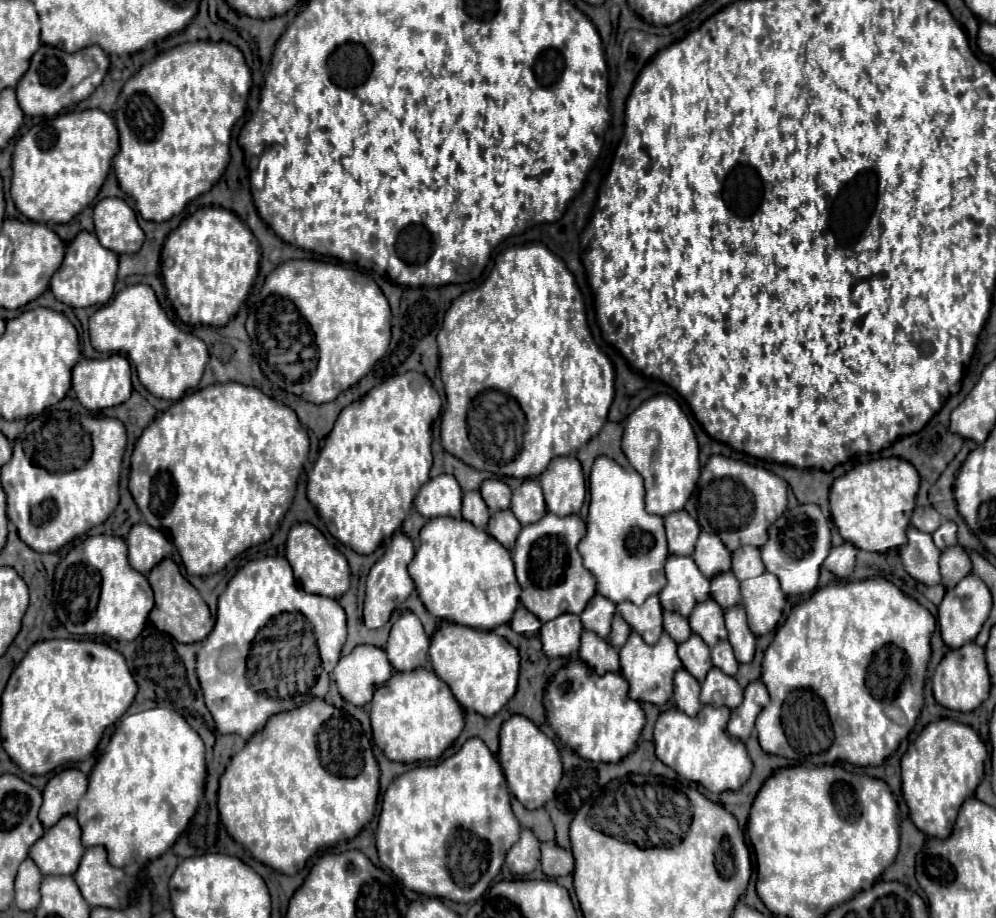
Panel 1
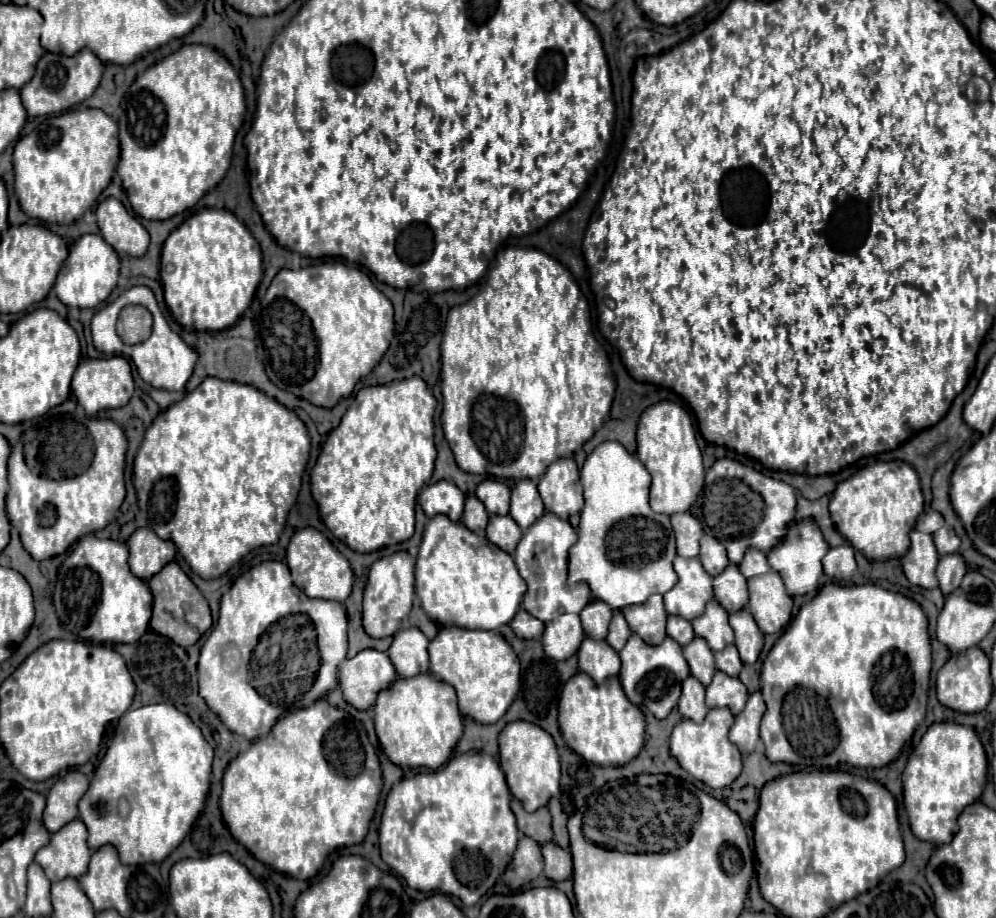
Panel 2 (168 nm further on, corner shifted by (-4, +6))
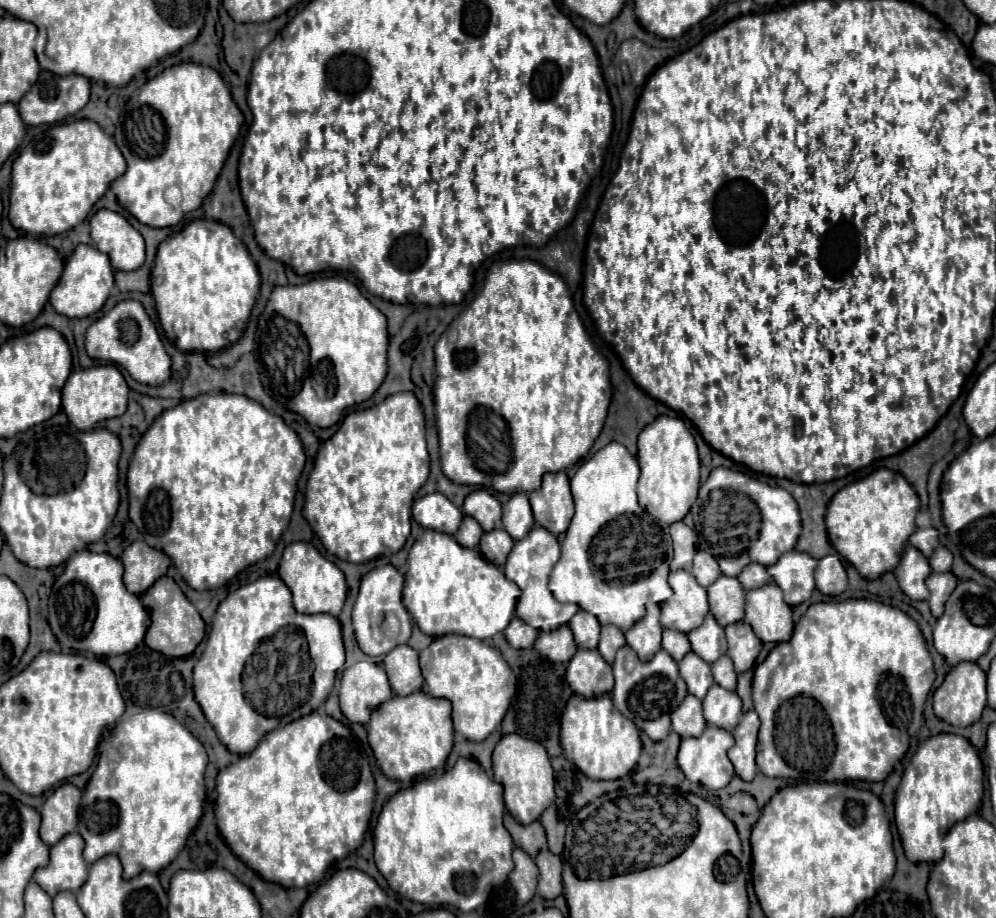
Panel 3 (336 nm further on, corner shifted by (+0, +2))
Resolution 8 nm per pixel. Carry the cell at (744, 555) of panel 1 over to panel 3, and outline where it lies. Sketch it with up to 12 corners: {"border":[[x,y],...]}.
{"border":[[748,564],[738,576],[744,590],[770,584],[764,566]]}

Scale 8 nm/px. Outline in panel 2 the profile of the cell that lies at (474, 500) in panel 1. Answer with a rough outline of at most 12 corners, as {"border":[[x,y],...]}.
{"border":[[468,496],[462,522],[484,532],[490,514],[476,496]]}

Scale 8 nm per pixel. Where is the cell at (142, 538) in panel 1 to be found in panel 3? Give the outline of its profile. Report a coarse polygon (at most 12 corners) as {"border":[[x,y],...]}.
{"border":[[144,542],[122,556],[128,592],[142,596],[170,560]]}

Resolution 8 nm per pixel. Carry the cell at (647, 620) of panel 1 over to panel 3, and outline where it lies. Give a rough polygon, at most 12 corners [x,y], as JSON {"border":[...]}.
{"border":[[660,606],[626,632],[626,644],[646,662],[660,650]]}

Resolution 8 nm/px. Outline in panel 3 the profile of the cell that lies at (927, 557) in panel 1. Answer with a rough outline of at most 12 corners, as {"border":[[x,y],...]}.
{"border":[[908,546],[894,570],[900,590],[928,600],[932,570],[918,548]]}

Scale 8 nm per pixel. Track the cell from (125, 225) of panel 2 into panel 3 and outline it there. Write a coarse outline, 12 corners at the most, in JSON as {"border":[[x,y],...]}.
{"border":[[118,212],[90,218],[96,248],[114,270],[144,264],[144,238]]}

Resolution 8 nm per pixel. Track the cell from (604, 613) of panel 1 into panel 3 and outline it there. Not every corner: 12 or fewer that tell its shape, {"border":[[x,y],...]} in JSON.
{"border":[[578,610],[568,622],[578,648],[594,650],[600,638],[596,616]]}

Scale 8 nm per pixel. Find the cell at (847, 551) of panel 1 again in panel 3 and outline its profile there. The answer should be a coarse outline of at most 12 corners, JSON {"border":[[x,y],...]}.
{"border":[[838,556],[818,560],[816,588],[826,596],[846,590],[848,578]]}

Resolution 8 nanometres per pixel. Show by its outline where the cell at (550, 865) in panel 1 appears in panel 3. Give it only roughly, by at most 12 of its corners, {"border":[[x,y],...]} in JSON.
{"border":[[542,850],[538,894],[554,900],[562,894],[562,862]]}

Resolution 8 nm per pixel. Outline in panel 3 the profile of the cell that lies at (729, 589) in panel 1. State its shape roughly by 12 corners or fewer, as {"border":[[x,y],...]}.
{"border":[[730,576],[708,586],[720,626],[744,618],[744,588]]}

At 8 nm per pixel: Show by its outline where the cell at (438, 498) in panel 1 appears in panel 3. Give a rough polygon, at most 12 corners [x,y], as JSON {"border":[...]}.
{"border":[[440,492],[414,500],[420,526],[454,536],[464,518]]}

